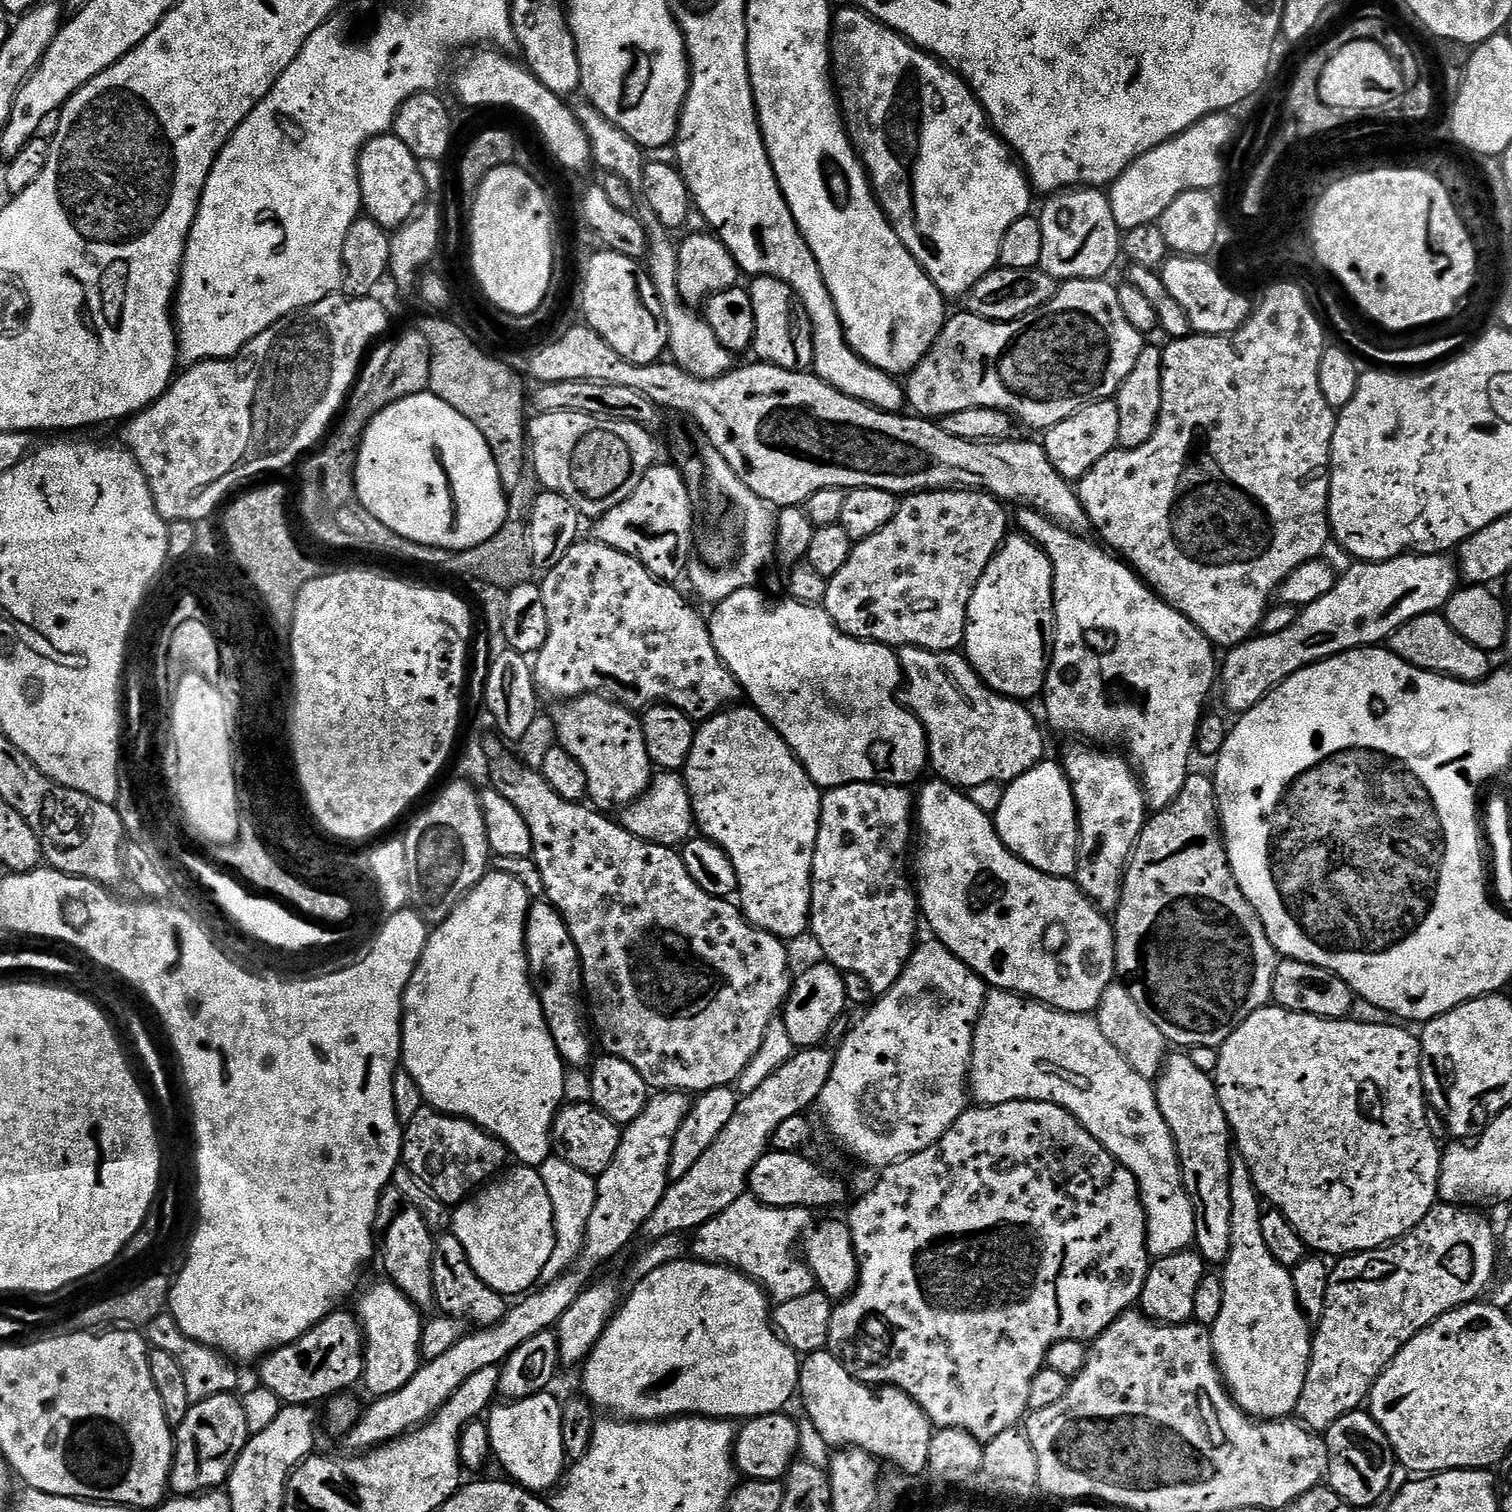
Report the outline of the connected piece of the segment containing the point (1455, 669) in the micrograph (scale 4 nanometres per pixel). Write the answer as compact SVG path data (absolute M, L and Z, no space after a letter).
M1427 612L1398 626L1398 630L1388 636L1386 647L1410 666L1471 684L1484 679L1494 668L1493 657L1474 646L1474 642L1466 642L1466 638L1462 638L1462 634L1458 634L1458 630L1454 630L1454 626L1450 626L1450 622L1440 612Z

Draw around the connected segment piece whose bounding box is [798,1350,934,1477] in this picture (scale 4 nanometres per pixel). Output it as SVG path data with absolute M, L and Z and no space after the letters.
M823 1350L803 1357L798 1396L804 1399L804 1408L817 1434L833 1444L833 1449L860 1448L917 1477L928 1468L934 1425L900 1388L863 1384L846 1371L838 1356Z

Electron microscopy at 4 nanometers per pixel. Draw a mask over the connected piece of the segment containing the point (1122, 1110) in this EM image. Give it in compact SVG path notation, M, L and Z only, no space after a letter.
M989 991L972 1036L968 1086L971 1099L980 1106L1005 1104L1011 1100L1037 1100L1062 1106L1123 1168L1134 1174L1148 1227L1149 1257L1173 1256L1193 1247L1196 1239L1194 1206L1180 1176L1176 1143L1162 1118L1153 1081L1144 1080L1142 1074L1118 1054L1116 1047L1106 1042L1106 1034L1102 1034L1091 1015L1063 1012L1014 992Z

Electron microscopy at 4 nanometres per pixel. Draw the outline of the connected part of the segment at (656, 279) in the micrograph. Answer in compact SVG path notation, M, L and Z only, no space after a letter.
M647 210L641 211L638 219L644 226L644 231L648 234L648 251L646 253L646 271L648 277L652 279L654 290L660 299L662 314L664 315L664 325L668 327L668 347L667 351L672 352L671 359L676 365L689 372L694 378L699 380L713 380L722 374L731 372L734 367L733 353L728 352L714 338L714 330L699 315L696 316L691 307L685 304L683 298L678 294L678 247L677 241L672 241L673 233L654 218L654 214Z

